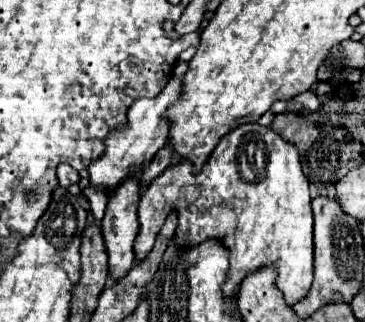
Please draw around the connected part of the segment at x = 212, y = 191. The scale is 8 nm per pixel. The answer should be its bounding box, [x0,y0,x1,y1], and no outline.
[134,123,314,305]

